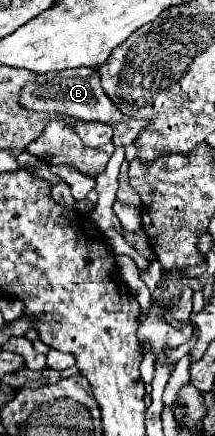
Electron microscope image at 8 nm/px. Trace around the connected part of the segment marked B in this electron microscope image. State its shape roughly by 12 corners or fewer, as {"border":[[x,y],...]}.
{"border":[[95,68],[37,76],[19,104],[113,128],[117,148],[145,120],[123,116]]}

